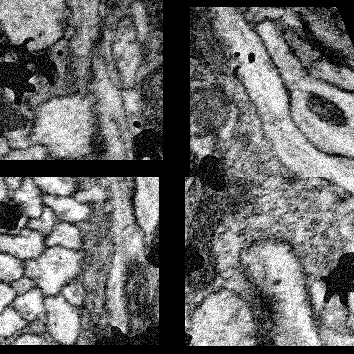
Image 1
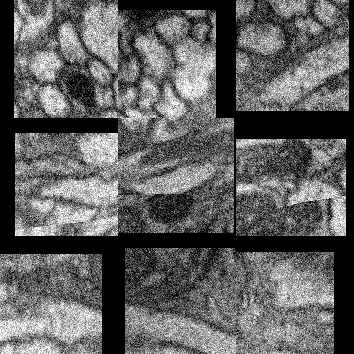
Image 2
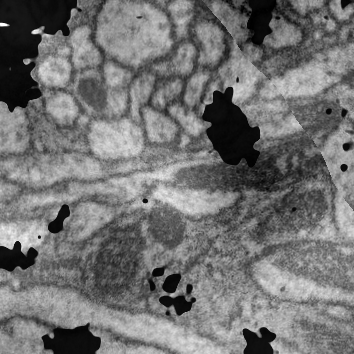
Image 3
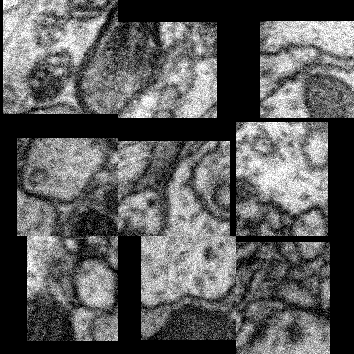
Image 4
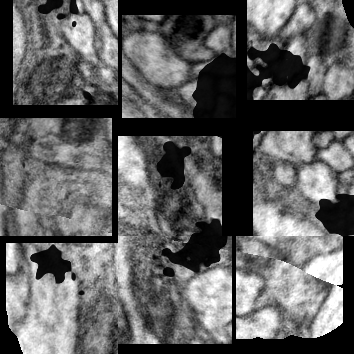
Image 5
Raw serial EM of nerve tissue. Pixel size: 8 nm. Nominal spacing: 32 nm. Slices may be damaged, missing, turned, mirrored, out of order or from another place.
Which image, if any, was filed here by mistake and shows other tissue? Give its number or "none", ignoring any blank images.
4

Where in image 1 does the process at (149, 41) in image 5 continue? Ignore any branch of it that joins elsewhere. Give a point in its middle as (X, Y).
(65, 125)

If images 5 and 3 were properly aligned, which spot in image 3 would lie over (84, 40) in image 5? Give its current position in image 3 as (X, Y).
(100, 213)

